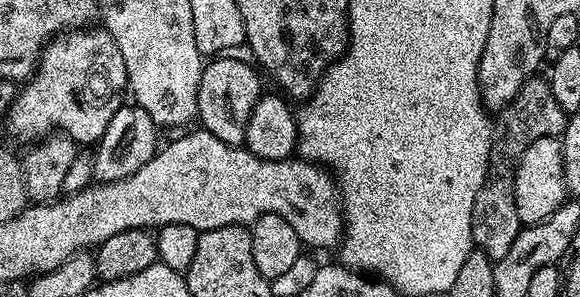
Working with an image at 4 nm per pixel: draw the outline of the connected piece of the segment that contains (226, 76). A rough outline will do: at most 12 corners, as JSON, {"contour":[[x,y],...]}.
{"contour":[[211,58],[196,117],[222,143],[243,146],[262,95],[255,64]]}

